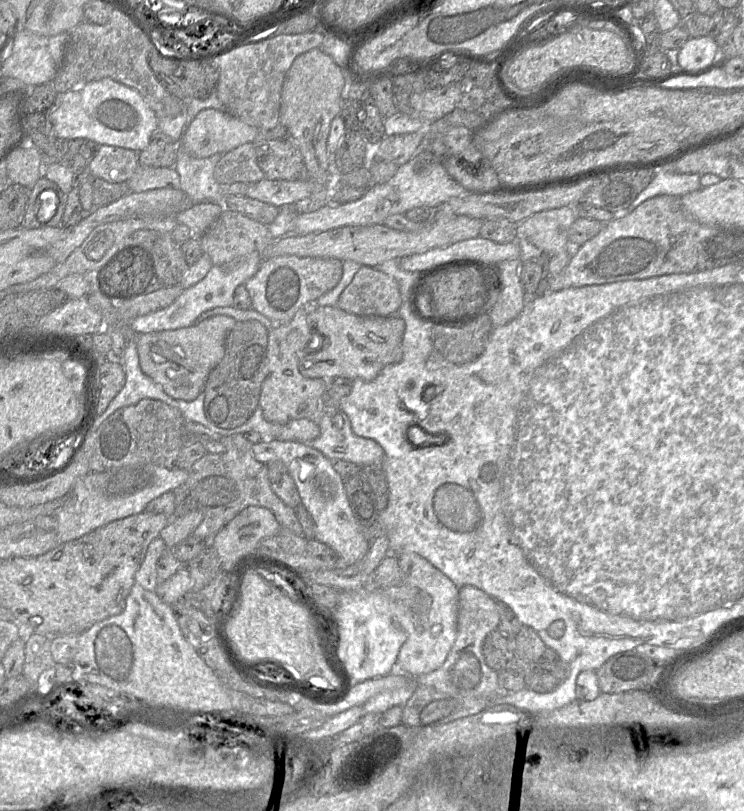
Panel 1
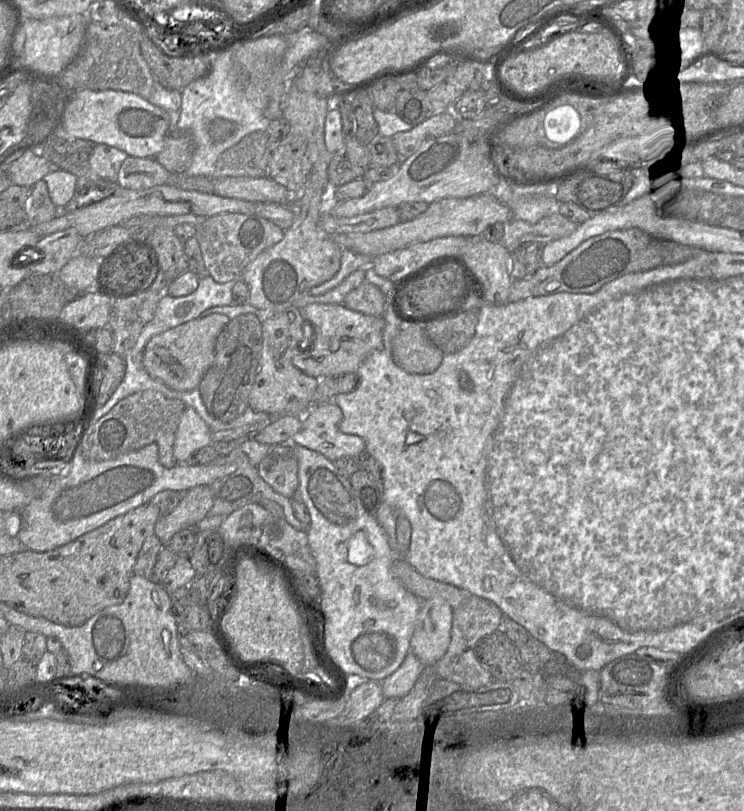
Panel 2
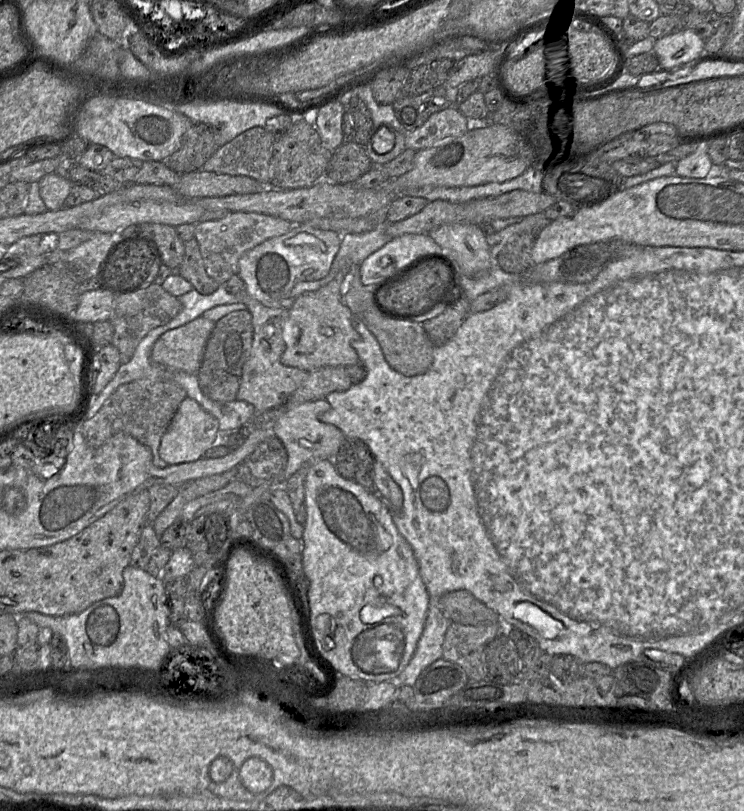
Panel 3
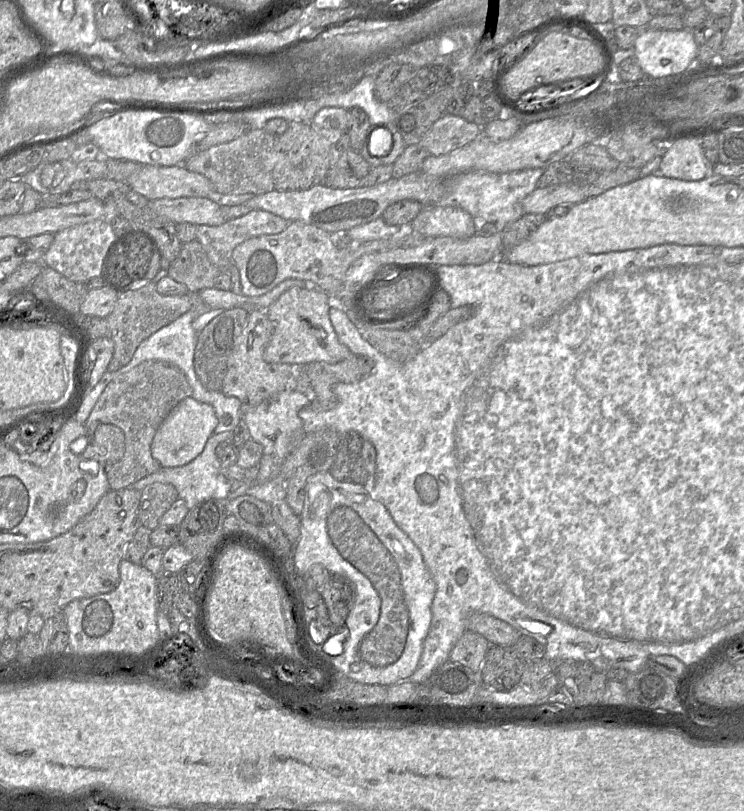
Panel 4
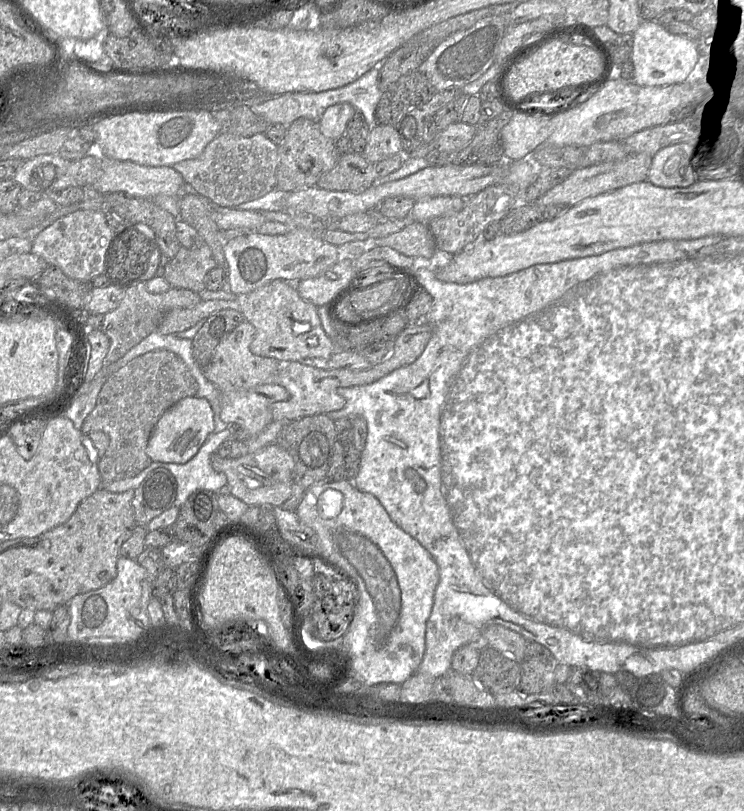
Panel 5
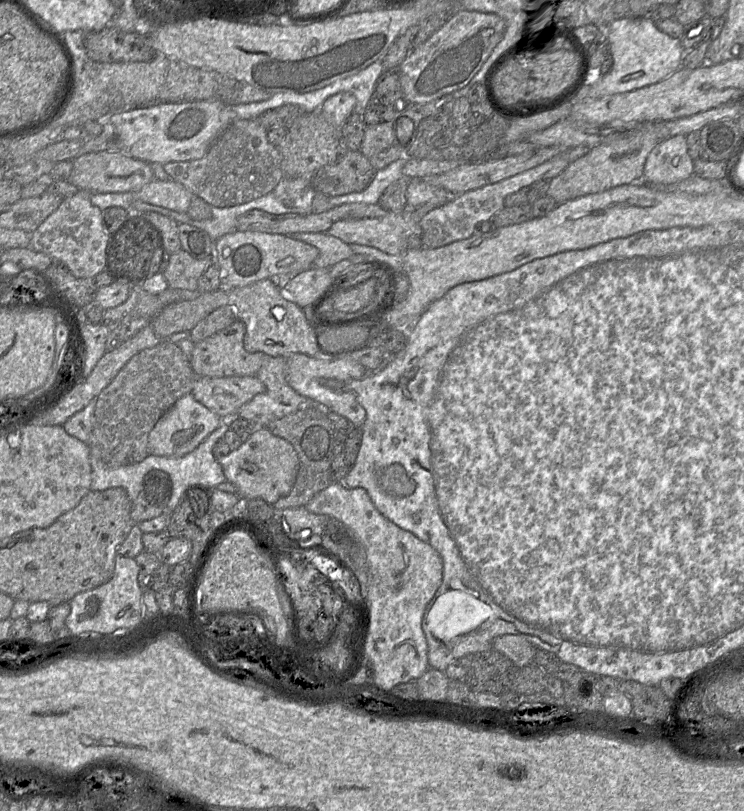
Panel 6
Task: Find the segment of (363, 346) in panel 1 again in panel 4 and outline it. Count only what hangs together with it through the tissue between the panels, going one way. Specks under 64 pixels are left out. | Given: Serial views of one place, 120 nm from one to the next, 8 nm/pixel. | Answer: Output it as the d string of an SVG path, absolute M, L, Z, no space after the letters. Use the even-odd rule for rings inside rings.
M292 287L281 294L266 309L274 325L274 333L264 349L264 360L268 363L302 367L313 362L337 363L353 355L339 341L333 328L329 316L332 305L330 296L317 287Z

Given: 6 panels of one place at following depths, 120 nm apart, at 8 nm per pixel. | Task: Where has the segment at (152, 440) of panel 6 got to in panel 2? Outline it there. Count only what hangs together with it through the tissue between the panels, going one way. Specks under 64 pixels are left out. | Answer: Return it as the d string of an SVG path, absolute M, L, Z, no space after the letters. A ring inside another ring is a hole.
M186 407L179 422L173 447L178 463L188 463L193 454L211 445L212 430L192 407Z

